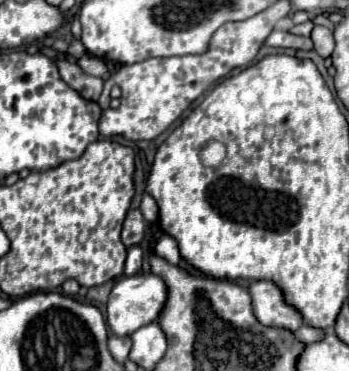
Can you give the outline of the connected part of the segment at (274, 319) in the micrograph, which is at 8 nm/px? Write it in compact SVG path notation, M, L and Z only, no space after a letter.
M254 281L248 285L248 293L252 297L252 311L262 325L290 331L302 325L300 313L284 301L282 291L272 281Z

